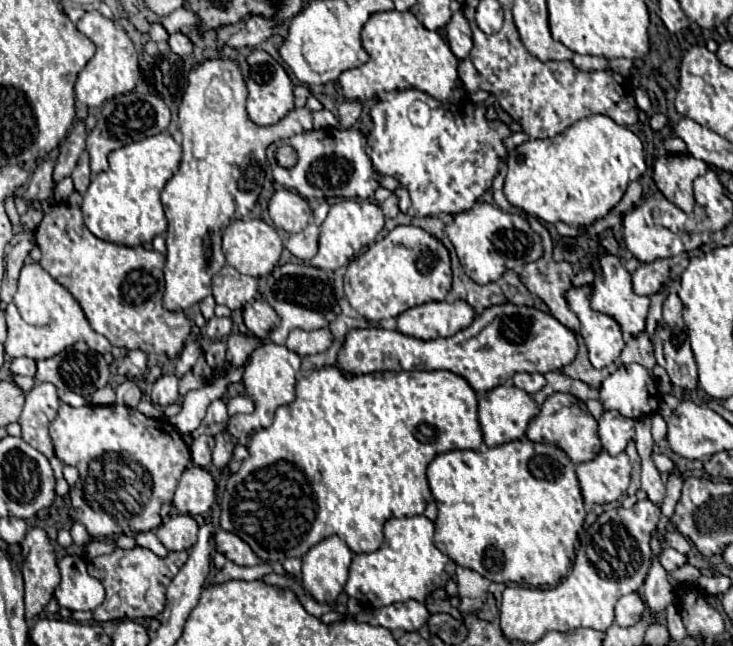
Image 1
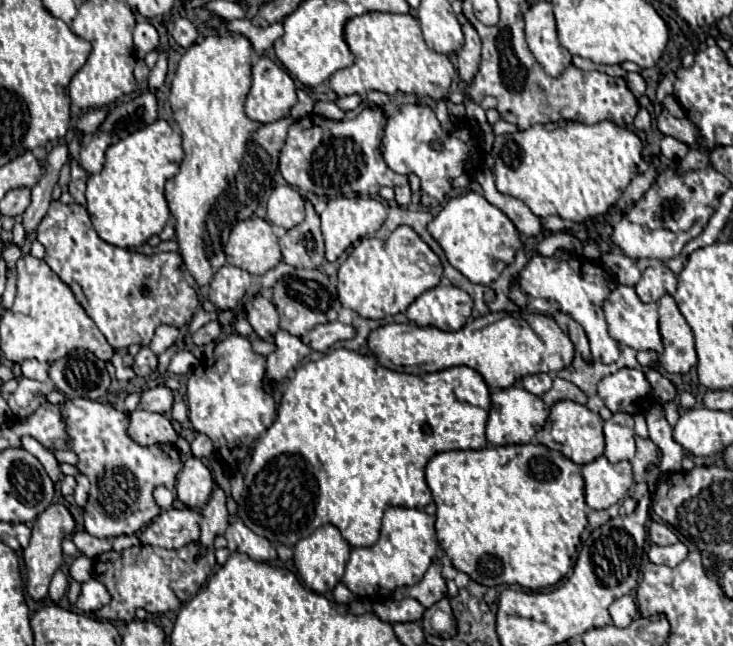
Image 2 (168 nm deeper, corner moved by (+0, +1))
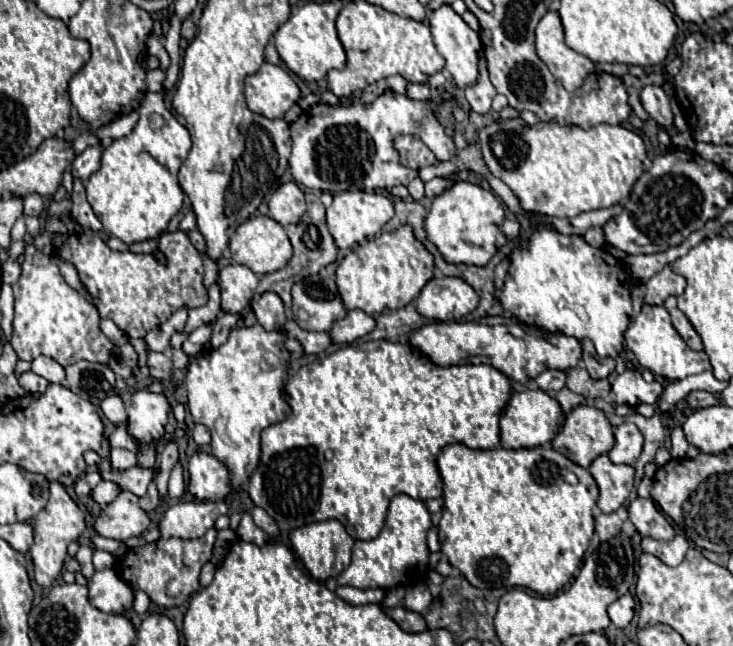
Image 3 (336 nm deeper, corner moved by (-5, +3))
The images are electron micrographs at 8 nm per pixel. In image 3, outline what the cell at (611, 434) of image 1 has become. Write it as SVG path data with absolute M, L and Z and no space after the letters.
M621 423L615 427L615 447L609 451L613 463L633 465L643 449L643 435L633 423Z

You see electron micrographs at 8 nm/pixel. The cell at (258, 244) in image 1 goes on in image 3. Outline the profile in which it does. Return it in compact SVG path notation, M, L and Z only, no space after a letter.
M265 215L249 217L245 223L241 223L237 227L237 231L233 233L229 247L231 247L233 261L249 267L257 275L265 275L265 273L273 273L273 271L283 269L289 263L291 253L293 253L289 237L285 235L285 229L277 221L273 221L271 217L265 217Z

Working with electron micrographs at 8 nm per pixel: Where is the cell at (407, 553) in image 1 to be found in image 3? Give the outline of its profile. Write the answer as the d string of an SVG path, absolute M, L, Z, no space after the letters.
M397 495L387 511L385 527L379 537L371 541L355 541L351 565L337 577L339 585L349 585L357 589L391 589L395 585L415 585L423 583L429 571L429 547L427 531L431 529L431 513L425 503L411 499L409 495Z

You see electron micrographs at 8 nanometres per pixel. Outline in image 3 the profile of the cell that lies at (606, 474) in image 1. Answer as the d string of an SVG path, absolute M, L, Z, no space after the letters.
M599 455L591 463L589 471L599 485L597 507L603 513L611 513L611 511L619 509L627 501L627 497L633 489L635 469L631 465L615 465L609 461L607 455Z

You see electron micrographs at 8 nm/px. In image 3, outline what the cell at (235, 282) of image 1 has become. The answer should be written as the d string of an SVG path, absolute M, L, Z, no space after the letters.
M231 263L219 271L217 285L221 289L221 307L227 313L239 313L247 307L253 291L257 289L257 275L239 263Z

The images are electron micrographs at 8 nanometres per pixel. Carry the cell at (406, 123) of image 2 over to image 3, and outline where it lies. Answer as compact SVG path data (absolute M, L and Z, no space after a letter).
M399 135L395 139L395 149L399 151L401 165L405 165L405 167L421 169L427 165L437 165L437 159L431 153L431 149L413 135Z

